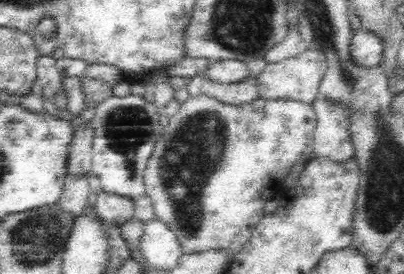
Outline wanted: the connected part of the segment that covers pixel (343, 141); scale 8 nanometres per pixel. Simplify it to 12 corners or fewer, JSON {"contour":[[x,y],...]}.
{"contour":[[313,102],[313,159],[351,161],[346,110]]}

